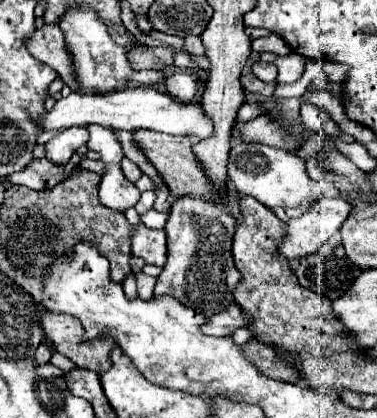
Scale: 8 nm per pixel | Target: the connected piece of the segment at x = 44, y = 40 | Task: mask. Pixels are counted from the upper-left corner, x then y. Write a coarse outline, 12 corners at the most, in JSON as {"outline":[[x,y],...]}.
{"outline":[[57,25],[35,29],[29,51],[73,87],[73,63]]}

